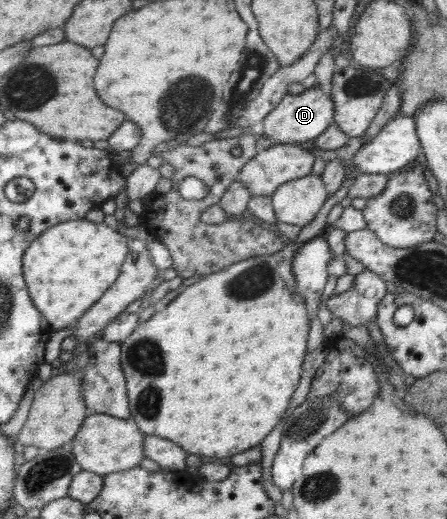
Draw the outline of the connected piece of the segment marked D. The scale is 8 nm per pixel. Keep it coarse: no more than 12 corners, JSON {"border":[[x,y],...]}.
{"border":[[311,83],[264,117],[271,143],[299,145],[335,121],[329,89]]}

